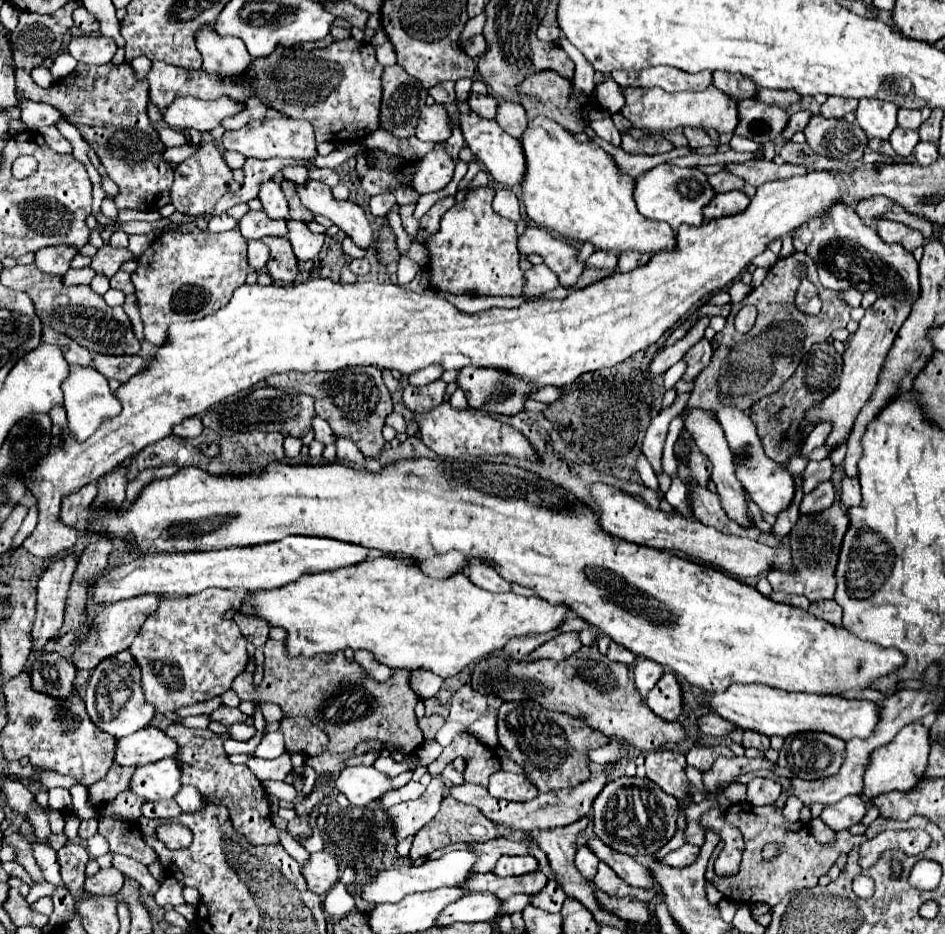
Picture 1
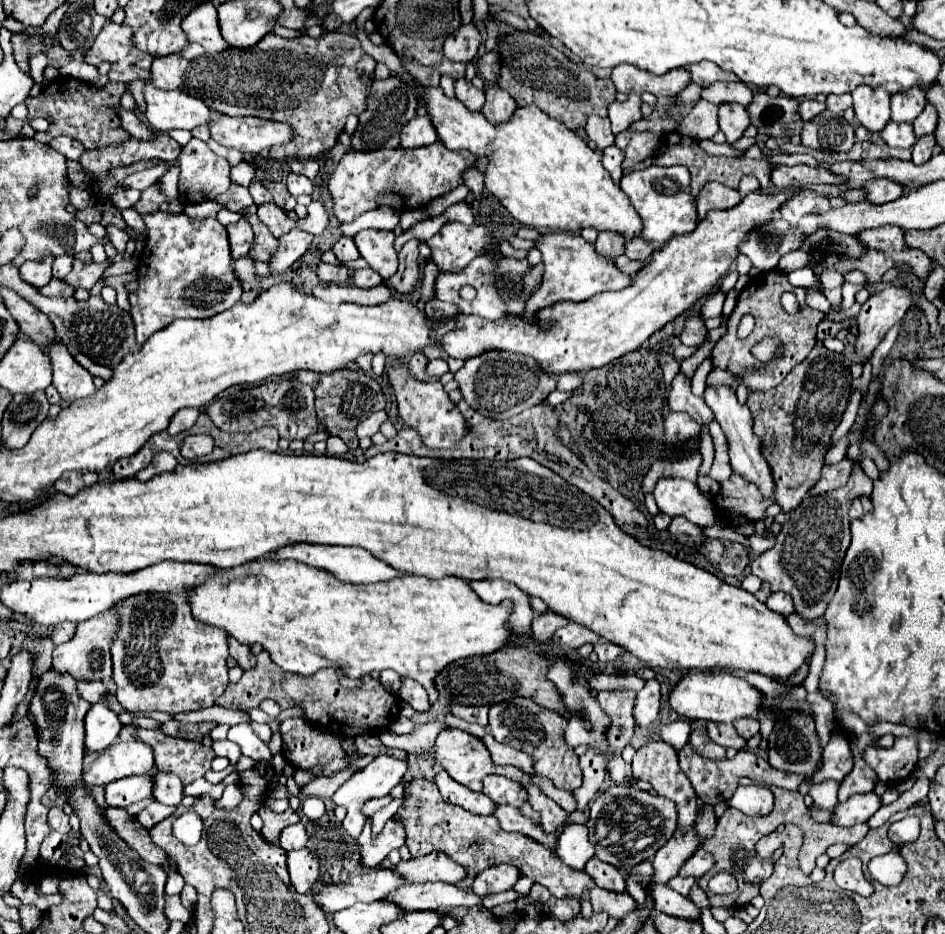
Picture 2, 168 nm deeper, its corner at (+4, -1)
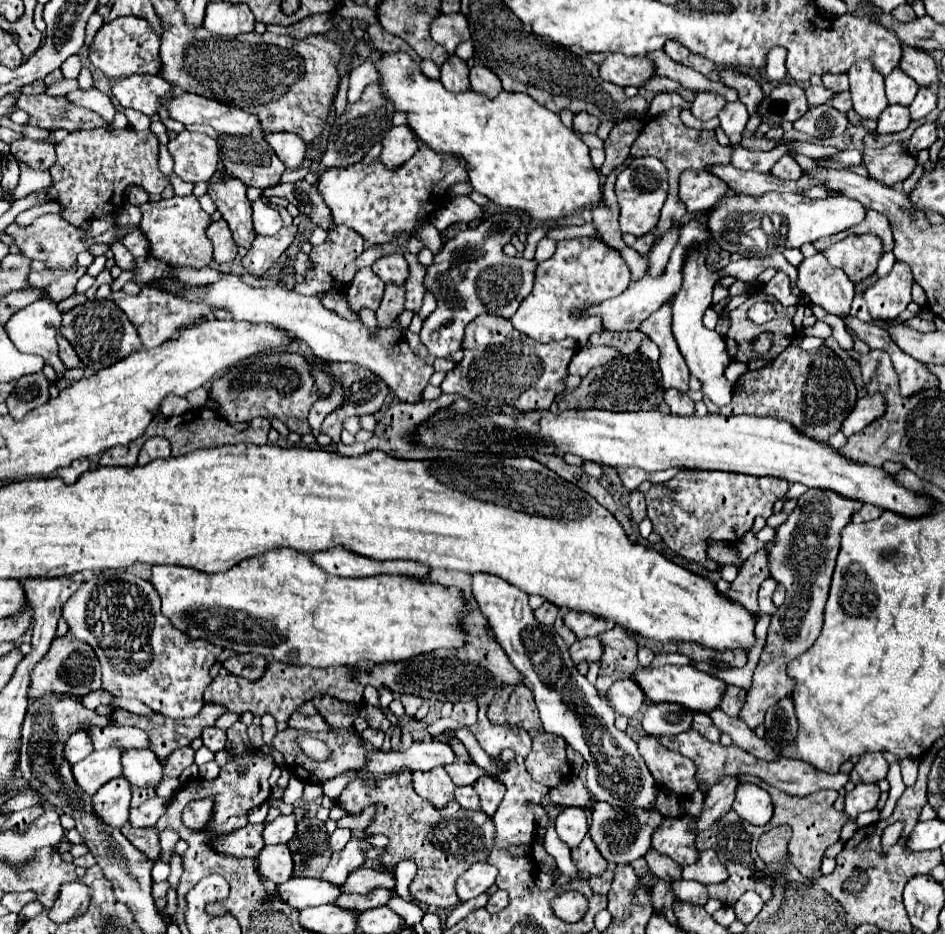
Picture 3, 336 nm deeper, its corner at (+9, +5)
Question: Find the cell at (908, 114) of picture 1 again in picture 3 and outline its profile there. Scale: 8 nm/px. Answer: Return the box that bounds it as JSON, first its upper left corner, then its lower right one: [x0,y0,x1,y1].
[886,67,918,105]

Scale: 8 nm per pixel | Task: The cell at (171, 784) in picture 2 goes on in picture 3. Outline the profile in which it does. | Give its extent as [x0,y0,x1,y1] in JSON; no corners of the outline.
[122,749,164,787]

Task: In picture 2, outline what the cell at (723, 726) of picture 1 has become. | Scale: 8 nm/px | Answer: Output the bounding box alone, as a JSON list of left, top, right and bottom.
[705,723,747,749]

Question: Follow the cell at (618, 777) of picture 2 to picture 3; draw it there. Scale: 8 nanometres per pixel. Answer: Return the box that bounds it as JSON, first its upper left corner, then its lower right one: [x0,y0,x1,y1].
[472,573,660,811]

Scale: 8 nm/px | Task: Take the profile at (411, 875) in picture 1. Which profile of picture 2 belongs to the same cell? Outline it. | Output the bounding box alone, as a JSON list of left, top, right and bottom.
[315,867,407,911]

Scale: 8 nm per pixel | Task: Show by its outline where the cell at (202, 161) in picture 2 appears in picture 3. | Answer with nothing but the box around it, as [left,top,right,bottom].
[168,131,218,181]

